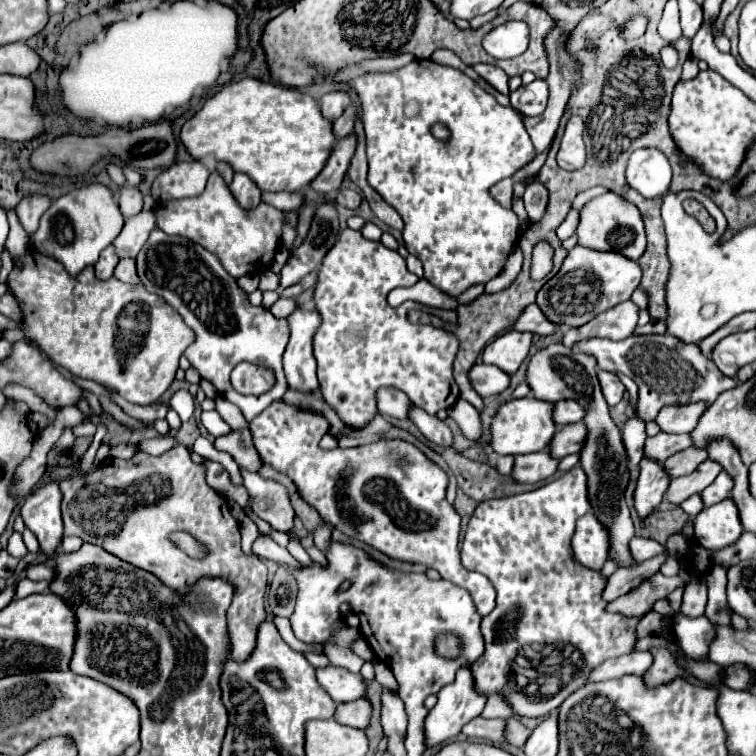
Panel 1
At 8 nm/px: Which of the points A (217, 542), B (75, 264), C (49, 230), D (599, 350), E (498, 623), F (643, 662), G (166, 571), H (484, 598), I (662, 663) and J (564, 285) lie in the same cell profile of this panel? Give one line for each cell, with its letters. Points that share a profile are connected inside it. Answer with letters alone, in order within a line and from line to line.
A G
B C
D
E
F
H
I
J

